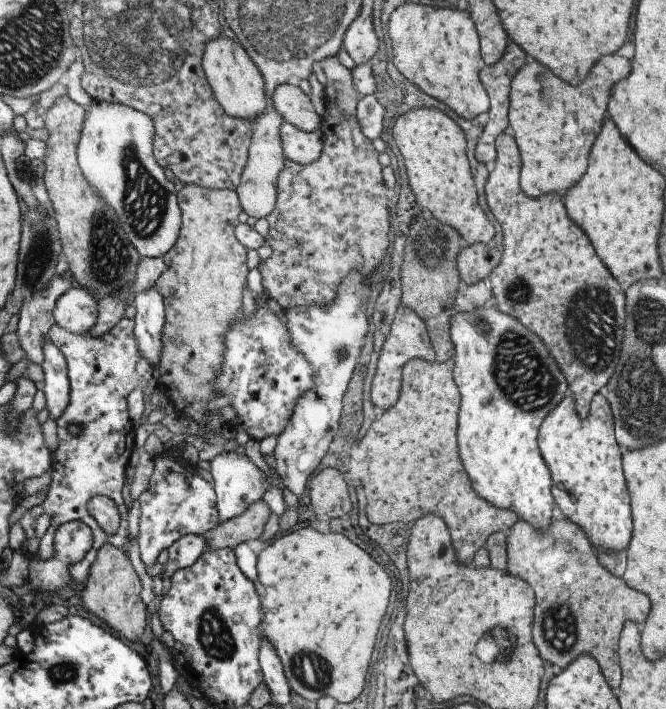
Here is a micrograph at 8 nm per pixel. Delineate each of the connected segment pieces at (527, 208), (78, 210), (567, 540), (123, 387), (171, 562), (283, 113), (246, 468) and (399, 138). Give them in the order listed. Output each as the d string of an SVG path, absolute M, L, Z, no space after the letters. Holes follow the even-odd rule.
M505 133L495 137L496 157L494 168L488 173L484 184L486 203L501 224L503 230L503 252L499 264L488 274L486 283L491 282L490 291L495 294L497 308L521 322L543 338L549 354L557 362L559 370L567 380L567 388L573 394L573 404L581 420L587 418L591 396L609 380L615 368L615 360L621 350L623 338L623 292L615 278L597 258L583 230L567 218L567 212L557 194L543 194L529 198L518 183L520 156L515 140Z
M59 96L47 108L42 119L48 136L41 160L45 166L43 184L57 224L63 260L68 264L75 285L100 298L113 292L123 292L123 288L132 284L141 256L127 240L113 208L109 208L93 192L93 186L87 184L79 170L76 146L85 113L85 107L76 104L68 96Z
M565 517L552 520L541 534L527 522L515 521L506 535L505 571L524 580L534 592L535 624L531 636L539 656L559 668L567 668L579 654L587 654L600 666L607 686L617 692L617 638L625 620L645 620L649 612L647 596L609 574L599 564L587 535Z
M123 317L119 322L116 322L105 334L101 334L99 338L89 336L89 330L81 334L67 332L57 325L51 326L47 331L46 338L51 341L51 344L59 350L66 362L67 372L66 376L69 384L69 400L67 408L63 410L63 414L55 420L56 435L57 435L57 449L53 452L53 464L50 464L53 471L51 472L51 481L48 486L47 493L41 503L43 513L49 516L49 526L45 534L39 541L37 552L34 554L37 560L47 560L53 554L53 534L57 532L57 528L61 524L69 520L79 520L85 526L89 527L92 534L91 548L87 550L85 556L69 566L71 580L75 584L83 586L87 582L87 574L89 574L89 567L95 560L95 553L103 544L110 544L115 548L123 551L127 555L129 545L129 530L127 530L127 511L125 504L124 492L125 488L125 469L129 460L129 455L135 447L133 445L134 426L132 425L129 416L127 416L127 396L132 390L141 390L147 380L151 378L151 364L139 356L139 350L135 344L135 337L133 336L134 319ZM69 426L77 426L77 434L71 436L67 432ZM95 495L109 496L119 510L119 528L115 534L105 534L101 527L89 516L87 512L87 500L93 498Z
M185 535L172 542L168 550L167 561L163 572L170 576L175 570L189 568L205 550L205 539L202 536Z
M292 82L277 86L269 101L283 121L299 130L310 133L321 126L322 118L316 114L309 97Z
M234 451L220 453L213 457L209 463L209 471L206 476L212 484L215 494L215 510L218 520L226 521L235 515L243 514L247 506L253 500L261 499L264 492L268 490L269 476L260 470L246 455L245 452L238 454Z
M418 108L406 111L397 118L391 129L391 136L403 157L408 185L417 206L421 210L428 210L441 224L456 230L463 245L487 245L495 230L477 202L463 130L441 110Z

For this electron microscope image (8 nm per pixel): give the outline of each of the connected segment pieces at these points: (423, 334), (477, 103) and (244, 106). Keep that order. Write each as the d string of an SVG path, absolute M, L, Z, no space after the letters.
M399 304L394 313L389 333L382 343L380 354L377 358L376 368L371 380L370 401L378 408L391 408L397 400L403 365L411 359L420 358L427 362L435 362L433 348L423 322L413 310L403 308Z
M405 2L397 6L385 27L396 71L421 92L440 100L463 120L473 120L489 108L478 72L482 65L479 37L468 11L432 8Z
M227 37L209 40L203 48L200 64L213 96L231 118L247 118L252 122L267 106L265 84L259 69L253 64L244 48Z

